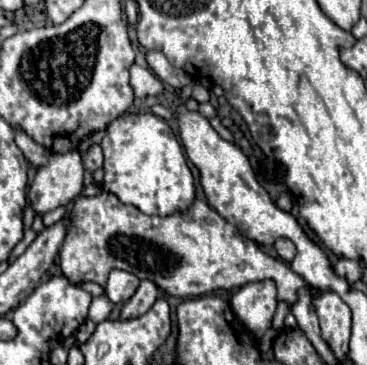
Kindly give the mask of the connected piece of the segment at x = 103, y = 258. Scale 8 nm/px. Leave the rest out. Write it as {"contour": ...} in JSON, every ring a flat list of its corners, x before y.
{"contour":[[100,192,96,196,76,198,68,218,72,224,66,234,64,246,60,250,60,266,62,266,64,276,72,282,94,280,100,286,104,286,110,270,118,268,118,270,132,272,138,278,148,278,148,280,156,282,170,296,194,298,194,296,214,294,218,288,230,290,230,288,240,288,248,282,270,278,276,282,278,300,286,300,290,304,292,304,292,300,296,300,298,288,302,288,306,284,304,280,300,280,300,276,296,272,292,272,290,266,286,266,286,262,264,254,256,242,242,236,242,232,236,226,228,224,216,210,212,210,202,200,196,200,192,204,192,208,188,208,184,212,176,212,172,216,148,216,132,206,122,204,114,194]]}

